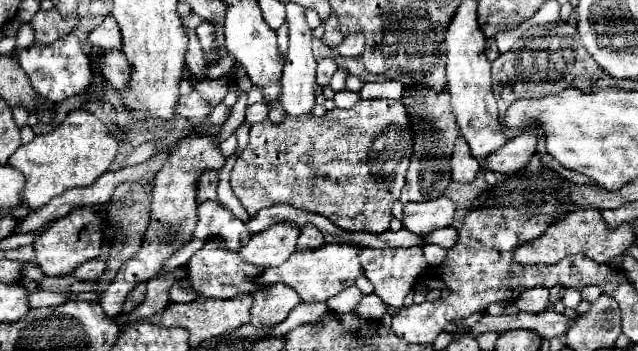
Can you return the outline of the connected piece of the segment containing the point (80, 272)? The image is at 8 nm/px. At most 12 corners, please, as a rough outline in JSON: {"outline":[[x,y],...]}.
{"outline":[[100,258],[80,264],[70,276],[98,280],[106,262]]}

